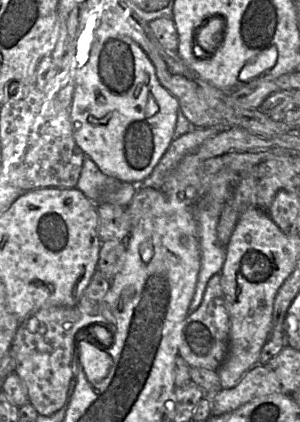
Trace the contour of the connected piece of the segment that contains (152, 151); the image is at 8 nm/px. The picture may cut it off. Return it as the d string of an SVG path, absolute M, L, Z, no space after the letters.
M113 29L96 31L88 60L74 71L75 86L69 107L76 144L100 171L122 183L140 184L153 172L175 137L179 101L159 82L153 63L131 38Z

